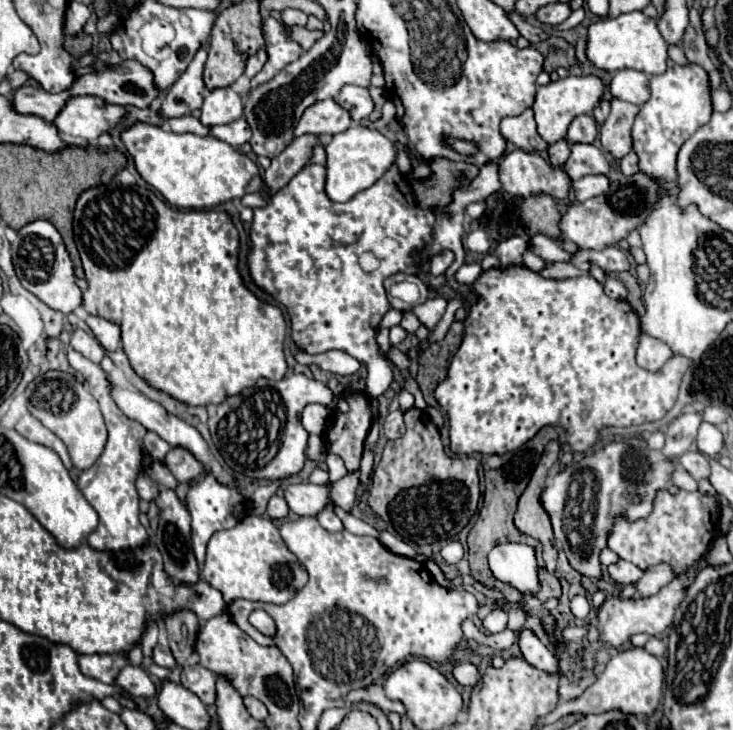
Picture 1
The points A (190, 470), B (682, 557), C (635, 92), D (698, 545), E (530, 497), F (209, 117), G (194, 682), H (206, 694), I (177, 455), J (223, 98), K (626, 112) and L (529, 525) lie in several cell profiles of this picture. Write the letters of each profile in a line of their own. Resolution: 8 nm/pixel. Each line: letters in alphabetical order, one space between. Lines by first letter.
A I
B D
C
E L
F J
G H
K

